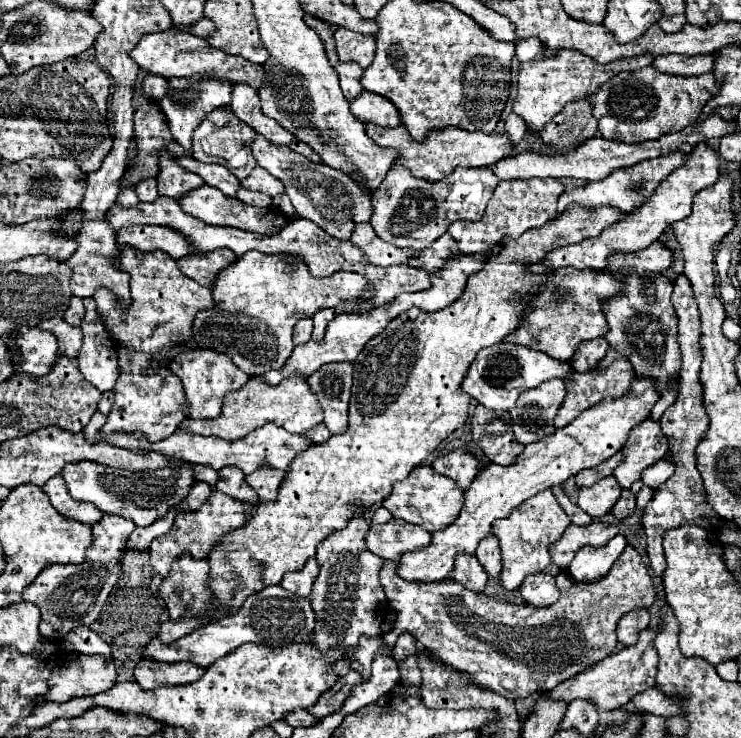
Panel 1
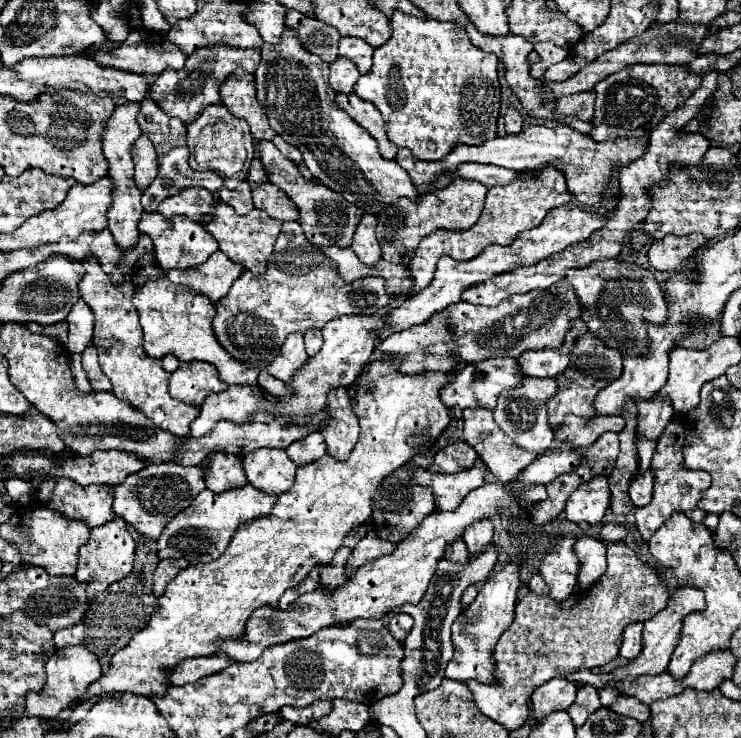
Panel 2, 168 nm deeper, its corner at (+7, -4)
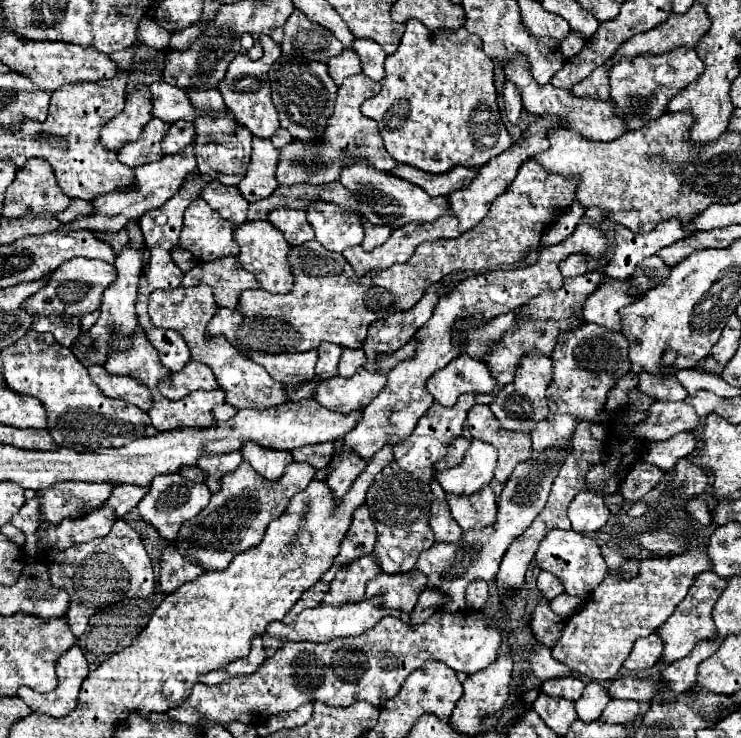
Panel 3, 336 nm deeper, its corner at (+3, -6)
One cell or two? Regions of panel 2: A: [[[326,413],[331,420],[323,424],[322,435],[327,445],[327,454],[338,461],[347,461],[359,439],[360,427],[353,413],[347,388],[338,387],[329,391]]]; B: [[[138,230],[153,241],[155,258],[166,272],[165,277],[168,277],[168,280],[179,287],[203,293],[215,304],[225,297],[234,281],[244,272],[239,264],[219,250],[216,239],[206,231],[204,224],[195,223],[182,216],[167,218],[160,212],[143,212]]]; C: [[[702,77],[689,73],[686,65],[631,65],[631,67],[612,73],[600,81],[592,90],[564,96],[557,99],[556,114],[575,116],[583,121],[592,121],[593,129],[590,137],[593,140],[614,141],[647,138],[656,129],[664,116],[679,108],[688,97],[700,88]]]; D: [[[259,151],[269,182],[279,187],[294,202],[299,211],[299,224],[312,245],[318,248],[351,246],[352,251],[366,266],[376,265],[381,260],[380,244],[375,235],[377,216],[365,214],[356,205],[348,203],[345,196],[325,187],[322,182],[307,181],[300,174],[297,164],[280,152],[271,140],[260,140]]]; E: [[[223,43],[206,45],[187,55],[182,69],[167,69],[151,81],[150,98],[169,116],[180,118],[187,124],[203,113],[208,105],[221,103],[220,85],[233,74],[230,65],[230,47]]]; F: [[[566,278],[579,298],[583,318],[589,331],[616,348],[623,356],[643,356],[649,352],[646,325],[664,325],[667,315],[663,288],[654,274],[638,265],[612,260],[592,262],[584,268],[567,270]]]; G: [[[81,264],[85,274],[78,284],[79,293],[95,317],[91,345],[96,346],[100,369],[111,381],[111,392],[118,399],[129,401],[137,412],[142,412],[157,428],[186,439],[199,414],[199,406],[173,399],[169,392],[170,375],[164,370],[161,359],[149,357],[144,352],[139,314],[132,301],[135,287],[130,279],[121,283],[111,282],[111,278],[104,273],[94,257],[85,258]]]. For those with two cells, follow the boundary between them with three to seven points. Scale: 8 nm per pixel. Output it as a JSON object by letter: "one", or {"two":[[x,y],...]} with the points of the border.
{"A":"one","B":{"two":[[218,250],[204,262],[195,266],[171,268],[166,273]]},"C":{"two":[[593,88],[595,100],[591,119]]},"D":{"two":[[364,213],[355,226],[351,245]]},"E":"one","F":"one","G":"one"}

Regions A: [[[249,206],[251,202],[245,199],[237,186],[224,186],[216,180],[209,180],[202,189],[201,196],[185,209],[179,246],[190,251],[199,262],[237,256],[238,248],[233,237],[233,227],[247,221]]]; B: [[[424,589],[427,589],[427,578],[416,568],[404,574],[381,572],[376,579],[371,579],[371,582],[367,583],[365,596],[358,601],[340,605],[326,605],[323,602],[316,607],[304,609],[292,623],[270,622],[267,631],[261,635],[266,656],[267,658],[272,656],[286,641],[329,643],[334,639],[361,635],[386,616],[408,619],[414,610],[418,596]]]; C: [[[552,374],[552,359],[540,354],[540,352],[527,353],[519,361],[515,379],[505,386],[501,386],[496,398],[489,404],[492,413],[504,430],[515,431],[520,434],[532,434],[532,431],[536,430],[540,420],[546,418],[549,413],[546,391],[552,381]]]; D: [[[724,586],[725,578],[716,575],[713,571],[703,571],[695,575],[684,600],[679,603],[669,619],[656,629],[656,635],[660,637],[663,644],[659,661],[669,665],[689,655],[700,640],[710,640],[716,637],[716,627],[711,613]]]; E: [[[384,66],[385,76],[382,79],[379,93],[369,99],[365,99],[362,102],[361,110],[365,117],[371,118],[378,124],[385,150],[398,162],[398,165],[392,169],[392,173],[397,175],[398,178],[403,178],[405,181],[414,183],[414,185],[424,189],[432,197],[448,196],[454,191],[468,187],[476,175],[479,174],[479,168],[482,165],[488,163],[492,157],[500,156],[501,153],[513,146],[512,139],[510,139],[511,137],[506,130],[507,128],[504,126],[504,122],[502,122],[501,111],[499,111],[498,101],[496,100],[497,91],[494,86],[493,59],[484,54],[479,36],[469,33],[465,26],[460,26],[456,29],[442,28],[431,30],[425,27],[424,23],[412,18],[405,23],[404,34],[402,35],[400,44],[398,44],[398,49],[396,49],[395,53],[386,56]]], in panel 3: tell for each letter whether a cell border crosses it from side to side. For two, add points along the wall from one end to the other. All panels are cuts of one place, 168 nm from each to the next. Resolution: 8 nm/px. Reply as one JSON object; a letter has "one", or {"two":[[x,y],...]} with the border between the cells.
{"A":{"two":[[201,195],[224,218],[227,218],[234,225]]},"B":{"two":[[365,597],[379,594],[385,606],[400,609],[407,616]]},"C":"one","D":"one","E":{"two":[[398,164],[411,164],[432,173],[443,172],[453,165],[460,164],[479,167]]}}

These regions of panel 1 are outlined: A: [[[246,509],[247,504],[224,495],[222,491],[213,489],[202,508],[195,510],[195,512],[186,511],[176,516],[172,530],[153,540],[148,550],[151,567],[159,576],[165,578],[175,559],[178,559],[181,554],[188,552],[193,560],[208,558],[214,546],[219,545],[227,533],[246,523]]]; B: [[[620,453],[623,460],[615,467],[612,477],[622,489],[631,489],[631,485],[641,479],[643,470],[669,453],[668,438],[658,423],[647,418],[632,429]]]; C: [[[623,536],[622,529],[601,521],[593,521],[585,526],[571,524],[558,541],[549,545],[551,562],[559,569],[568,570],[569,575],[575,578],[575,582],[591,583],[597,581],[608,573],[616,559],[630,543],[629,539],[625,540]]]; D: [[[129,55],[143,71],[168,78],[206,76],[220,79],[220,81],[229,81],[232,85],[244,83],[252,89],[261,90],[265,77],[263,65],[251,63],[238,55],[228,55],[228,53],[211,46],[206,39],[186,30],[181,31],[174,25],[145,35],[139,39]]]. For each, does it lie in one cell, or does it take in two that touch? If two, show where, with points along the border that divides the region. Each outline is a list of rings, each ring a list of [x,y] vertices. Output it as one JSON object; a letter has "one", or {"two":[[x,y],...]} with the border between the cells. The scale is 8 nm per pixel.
{"A":"one","B":"one","C":{"two":[[622,532],[615,534],[604,544],[583,547],[570,561],[568,570]]},"D":"one"}

